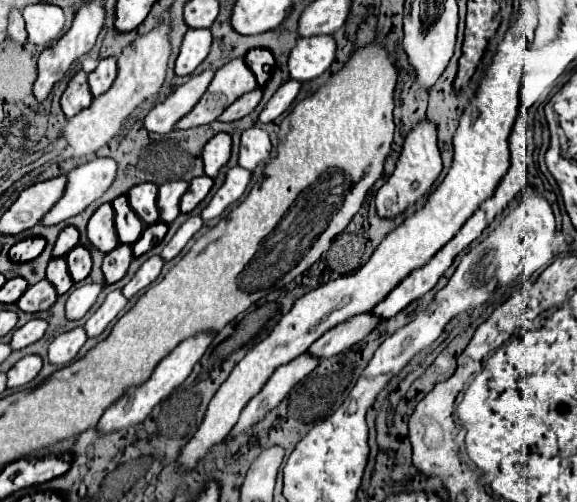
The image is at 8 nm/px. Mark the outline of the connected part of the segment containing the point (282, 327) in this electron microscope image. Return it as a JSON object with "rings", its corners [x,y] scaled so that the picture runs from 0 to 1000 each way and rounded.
{"rings":[[[875,66],[875,78],[861,90],[854,122],[837,145],[820,197],[799,229],[795,253],[785,269],[785,325],[771,357],[712,432],[705,432],[657,484],[657,492],[626,536],[608,548],[567,560],[553,576],[518,592],[508,616],[484,635],[466,671],[449,679],[407,727],[393,759],[366,795],[345,859],[328,878],[328,886],[321,886],[321,898],[310,910],[310,922],[321,934],[324,926],[328,934],[341,926],[341,918],[348,918],[373,882],[400,863],[428,799],[452,779],[452,771],[480,731],[529,703],[549,679],[549,671],[567,663],[574,651],[608,635],[619,624],[643,620],[657,600],[671,592],[681,572],[688,572],[698,552],[705,552],[716,536],[737,528],[792,464],[792,456],[802,452],[802,444],[820,428],[820,416],[827,416],[834,400],[854,388],[868,353],[882,337],[882,265],[899,217],[899,141],[906,141],[903,90],[889,82],[886,66]]]}

